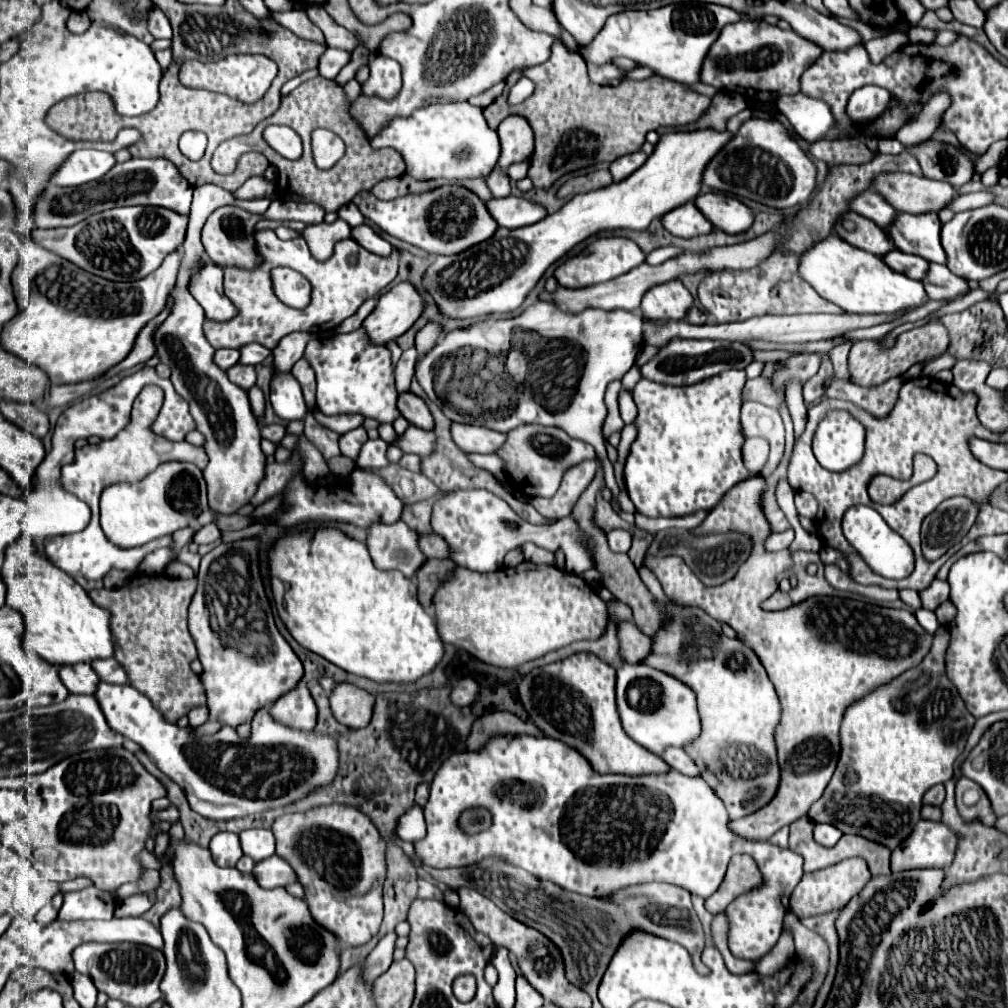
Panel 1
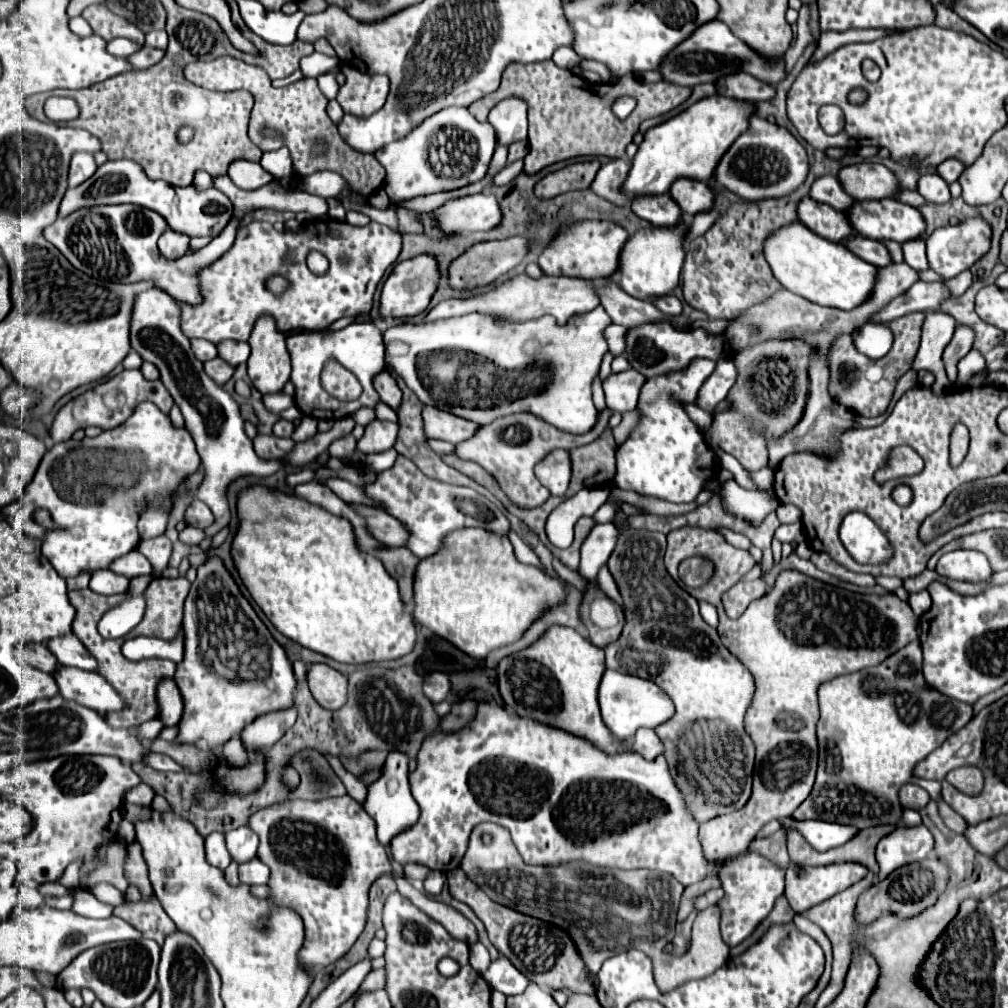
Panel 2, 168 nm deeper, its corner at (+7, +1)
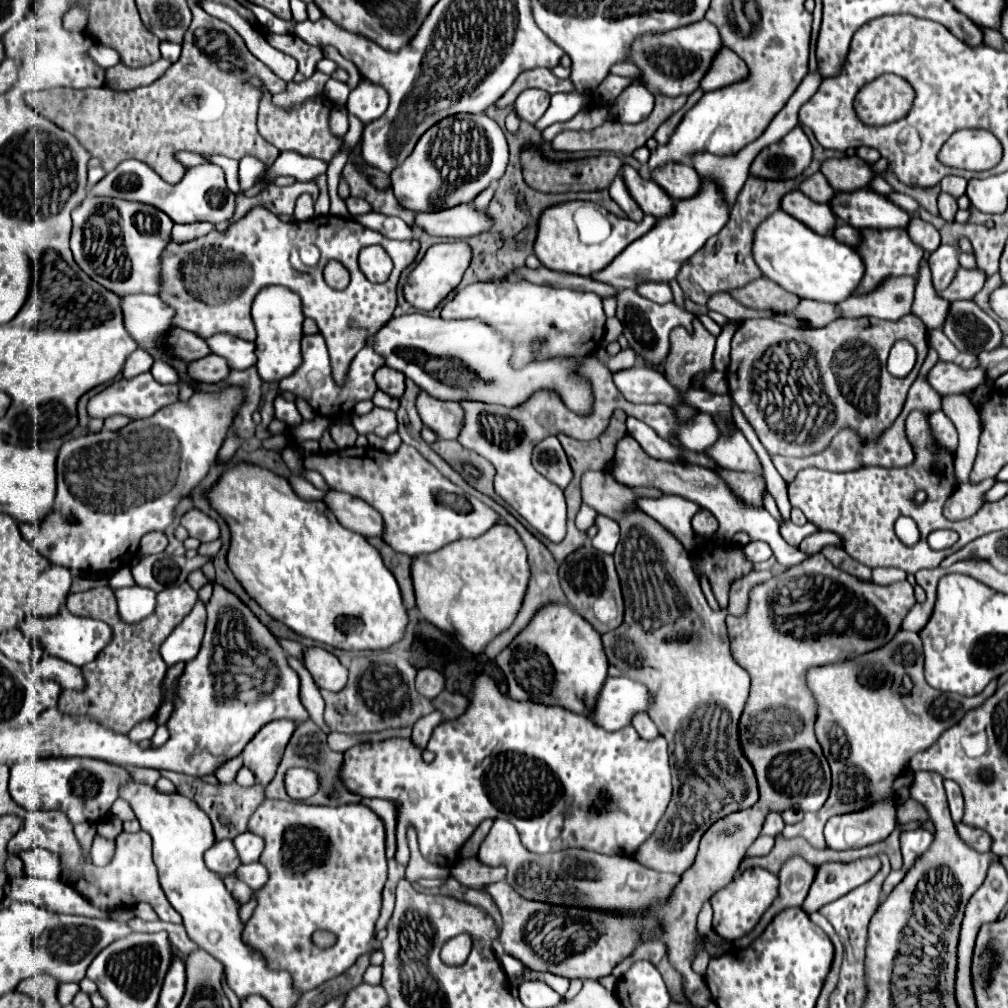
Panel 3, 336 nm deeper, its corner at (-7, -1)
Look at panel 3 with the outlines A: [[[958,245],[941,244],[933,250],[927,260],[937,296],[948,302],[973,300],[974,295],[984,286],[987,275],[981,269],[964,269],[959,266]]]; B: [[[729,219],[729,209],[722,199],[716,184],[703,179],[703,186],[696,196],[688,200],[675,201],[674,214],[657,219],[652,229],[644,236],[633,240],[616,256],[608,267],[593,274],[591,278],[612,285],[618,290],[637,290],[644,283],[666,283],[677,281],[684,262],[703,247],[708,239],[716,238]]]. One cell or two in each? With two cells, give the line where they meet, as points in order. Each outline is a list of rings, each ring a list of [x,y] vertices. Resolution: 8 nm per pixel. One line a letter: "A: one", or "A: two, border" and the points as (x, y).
A: two, border (959, 266), (949, 284), (942, 290), (937, 291)
B: one

